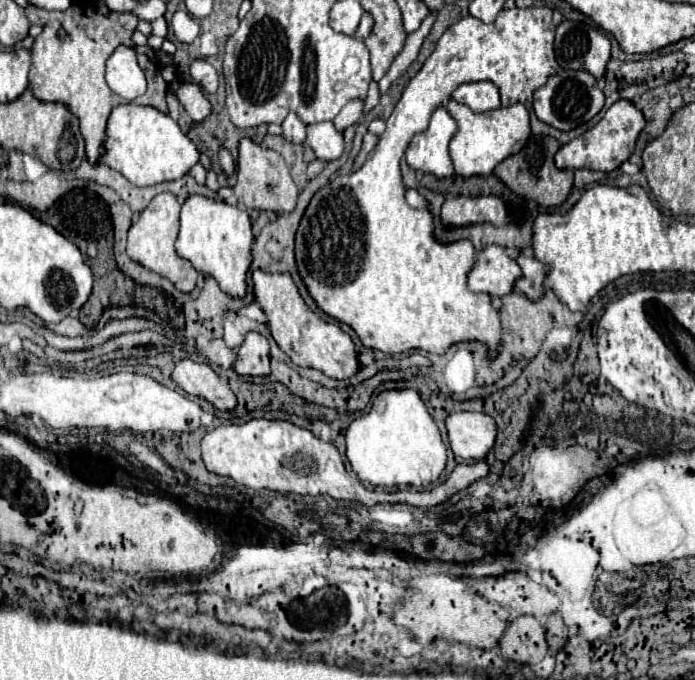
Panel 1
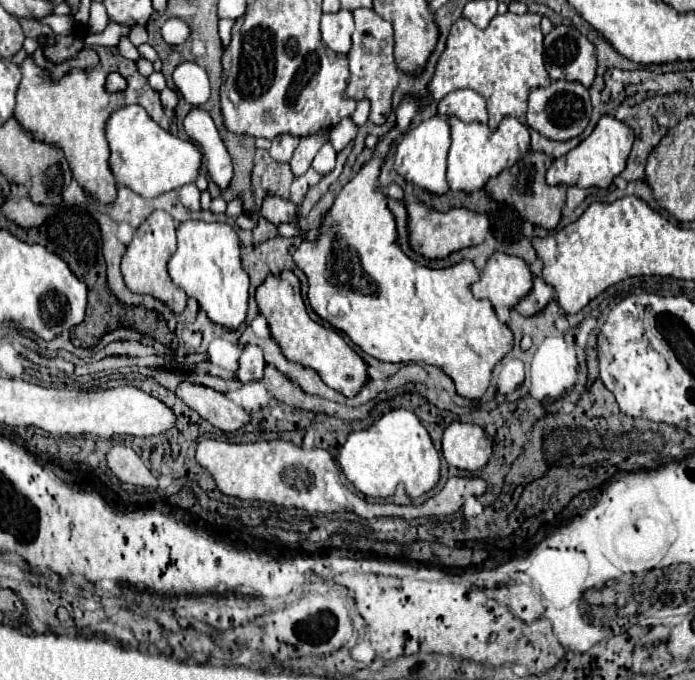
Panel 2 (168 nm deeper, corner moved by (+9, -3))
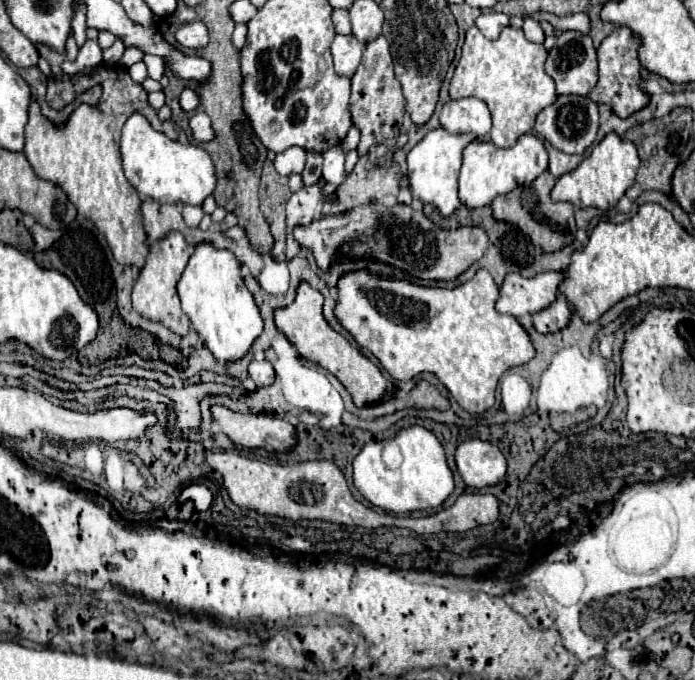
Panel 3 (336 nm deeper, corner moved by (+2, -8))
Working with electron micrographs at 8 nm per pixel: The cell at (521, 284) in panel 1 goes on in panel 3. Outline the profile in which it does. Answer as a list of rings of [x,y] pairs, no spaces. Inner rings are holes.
[[[562,294],[542,312],[532,314],[533,327],[542,334],[555,333],[562,330],[570,320],[568,302]]]

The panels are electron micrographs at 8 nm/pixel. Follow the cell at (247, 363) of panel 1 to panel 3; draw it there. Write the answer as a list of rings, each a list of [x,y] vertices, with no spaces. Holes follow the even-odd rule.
[[[254,358],[248,366],[250,378],[256,382],[256,386],[270,386],[274,382],[274,368],[268,360],[264,358]]]

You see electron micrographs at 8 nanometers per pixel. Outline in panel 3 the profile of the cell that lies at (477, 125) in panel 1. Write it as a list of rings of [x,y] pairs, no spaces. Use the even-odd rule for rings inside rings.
[[[522,134],[518,142],[510,148],[498,148],[492,142],[472,140],[462,154],[462,170],[458,178],[460,202],[468,208],[480,208],[492,204],[492,200],[500,194],[512,192],[516,186],[532,182],[548,168],[548,154],[540,138],[534,134]]]

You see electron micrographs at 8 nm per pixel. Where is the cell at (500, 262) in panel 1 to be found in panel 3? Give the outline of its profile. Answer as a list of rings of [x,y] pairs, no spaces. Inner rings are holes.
[[[540,272],[532,278],[506,274],[500,286],[500,296],[496,300],[496,310],[514,316],[528,331],[533,328],[532,314],[554,302],[562,280],[562,272]]]

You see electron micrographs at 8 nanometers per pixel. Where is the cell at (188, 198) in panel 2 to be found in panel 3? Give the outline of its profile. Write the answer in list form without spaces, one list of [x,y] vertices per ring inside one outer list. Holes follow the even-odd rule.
[[[184,206],[182,216],[184,216],[184,222],[186,222],[188,226],[196,228],[196,226],[200,224],[202,216],[204,216],[204,210],[202,210],[202,206]]]

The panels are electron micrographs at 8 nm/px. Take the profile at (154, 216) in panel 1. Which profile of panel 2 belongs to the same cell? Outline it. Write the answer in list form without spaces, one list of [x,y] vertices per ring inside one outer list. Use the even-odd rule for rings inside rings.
[[[153,211],[135,231],[131,245],[127,247],[127,251],[123,255],[121,271],[123,271],[123,279],[125,279],[125,285],[129,287],[129,291],[151,295],[151,297],[163,301],[173,313],[183,313],[187,295],[179,287],[173,287],[173,281],[169,279],[169,273],[167,273],[167,261],[171,259],[171,255],[177,249],[175,231],[177,231],[177,223],[173,221],[173,217],[169,213]]]

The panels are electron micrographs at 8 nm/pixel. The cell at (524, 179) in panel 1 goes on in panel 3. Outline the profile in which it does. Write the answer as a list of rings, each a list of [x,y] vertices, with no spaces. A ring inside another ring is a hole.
[[[546,170],[532,184],[524,184],[504,196],[496,196],[496,200],[492,202],[496,220],[516,224],[524,234],[530,236],[534,246],[540,246],[544,252],[560,250],[564,244],[570,244],[576,234],[574,206],[568,202],[554,202],[550,198],[550,190],[552,190],[554,182],[556,182],[556,178]]]

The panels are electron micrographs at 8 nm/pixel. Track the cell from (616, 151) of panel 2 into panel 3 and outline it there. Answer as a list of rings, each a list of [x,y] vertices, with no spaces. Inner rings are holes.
[[[608,132],[586,160],[582,160],[572,172],[566,172],[556,180],[556,186],[552,188],[552,200],[572,202],[576,208],[596,206],[600,210],[608,210],[616,206],[620,196],[634,184],[638,164],[640,158],[636,146],[616,132]]]

